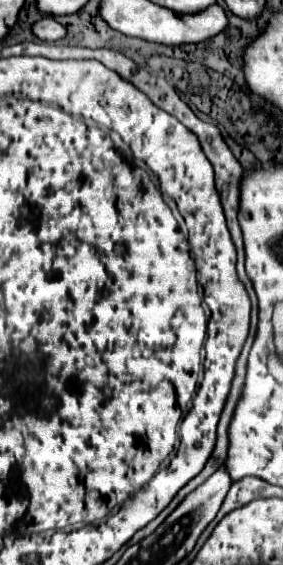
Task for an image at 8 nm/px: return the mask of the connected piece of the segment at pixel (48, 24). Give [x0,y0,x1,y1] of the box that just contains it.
[31,17,65,41]

